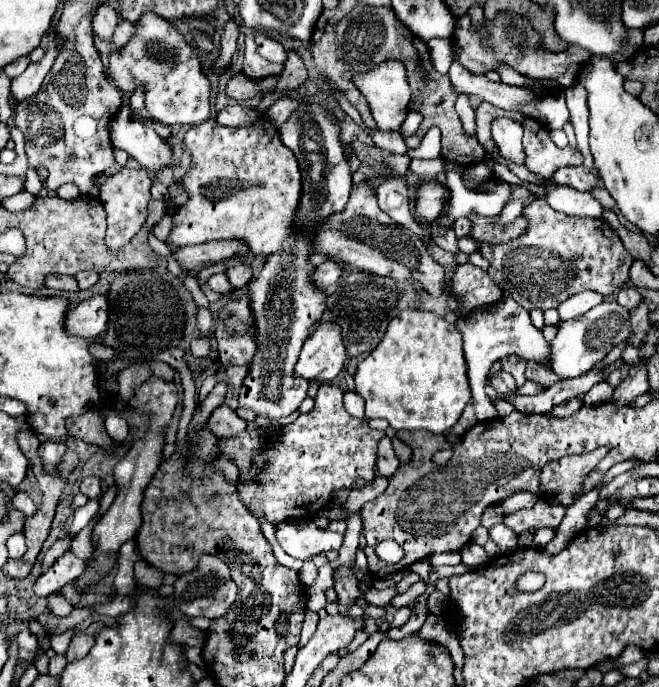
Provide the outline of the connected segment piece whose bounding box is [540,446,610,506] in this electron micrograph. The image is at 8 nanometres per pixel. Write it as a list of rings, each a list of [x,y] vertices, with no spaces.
[[[610,446],[600,447],[588,454],[564,456],[560,460],[550,462],[540,474],[544,498],[550,504],[570,506],[576,500],[574,494],[580,490],[582,480],[606,456],[609,450]]]

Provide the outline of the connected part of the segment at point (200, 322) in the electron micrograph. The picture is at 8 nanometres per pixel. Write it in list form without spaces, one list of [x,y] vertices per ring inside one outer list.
[[[199,307],[196,318],[197,326],[200,329],[201,333],[206,334],[213,325],[211,312],[206,308]]]

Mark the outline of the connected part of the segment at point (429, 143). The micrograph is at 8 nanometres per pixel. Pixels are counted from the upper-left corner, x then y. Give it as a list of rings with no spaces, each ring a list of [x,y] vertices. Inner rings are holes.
[[[432,127],[424,136],[421,146],[417,149],[408,149],[411,158],[436,159],[440,157],[441,133],[439,128]]]

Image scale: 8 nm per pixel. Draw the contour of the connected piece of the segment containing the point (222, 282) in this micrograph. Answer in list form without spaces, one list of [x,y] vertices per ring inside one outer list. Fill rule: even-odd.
[[[214,274],[214,276],[210,276],[208,286],[210,286],[214,292],[220,292],[220,294],[232,294],[232,292],[234,292],[234,290],[232,290],[232,284],[230,284],[228,278],[226,278],[226,274]]]

